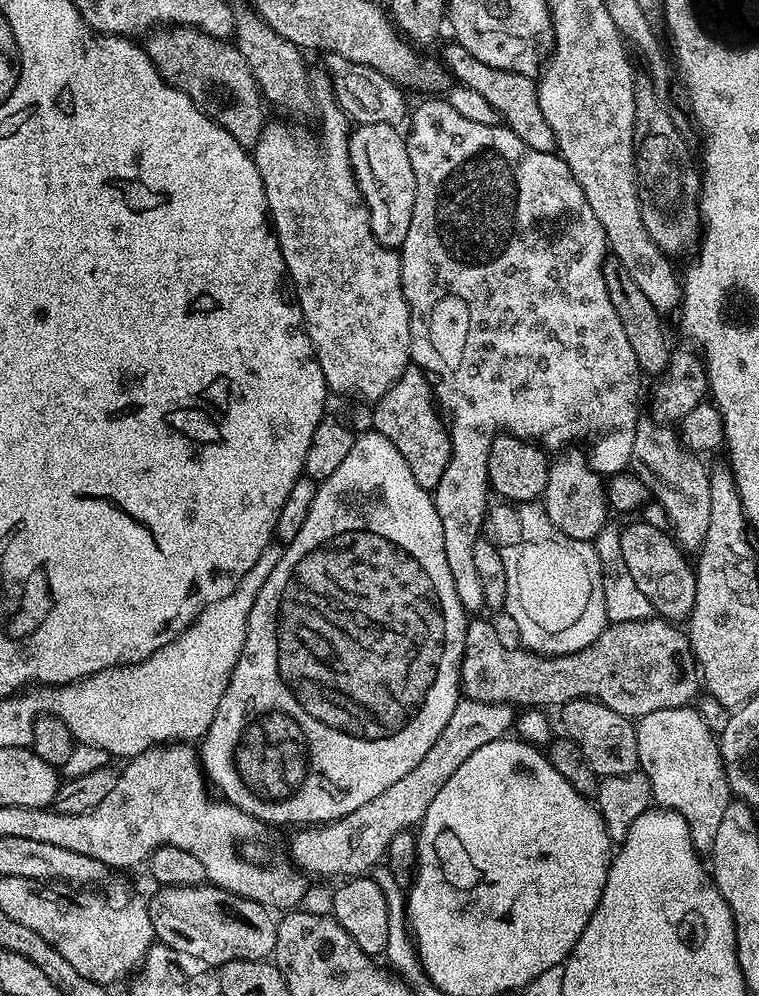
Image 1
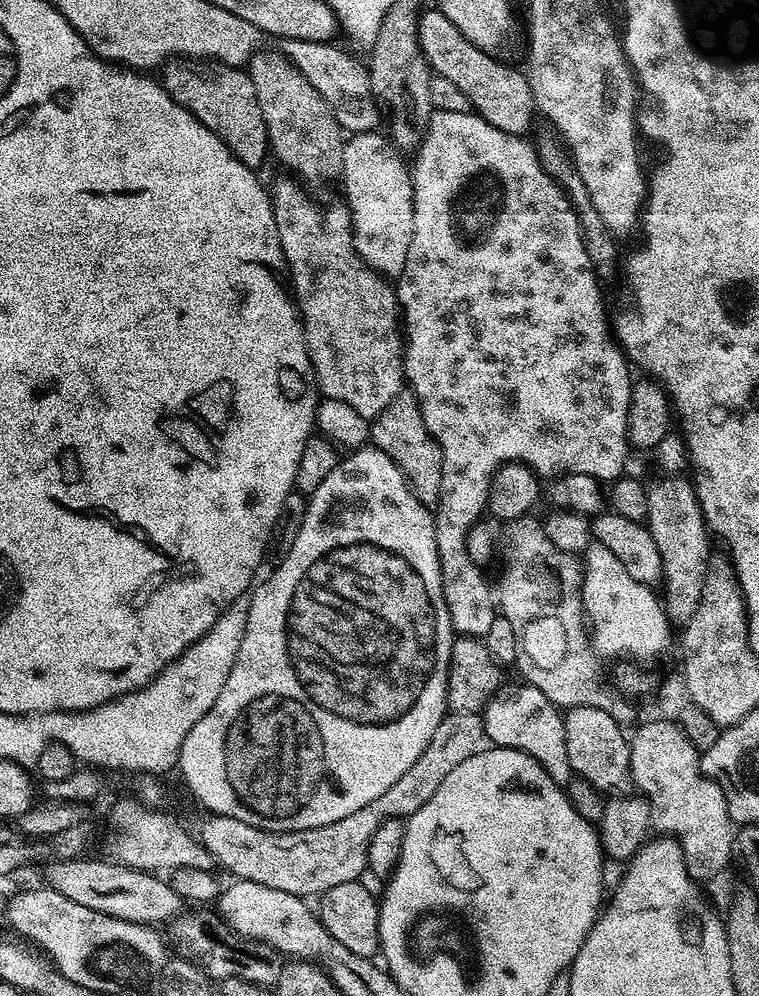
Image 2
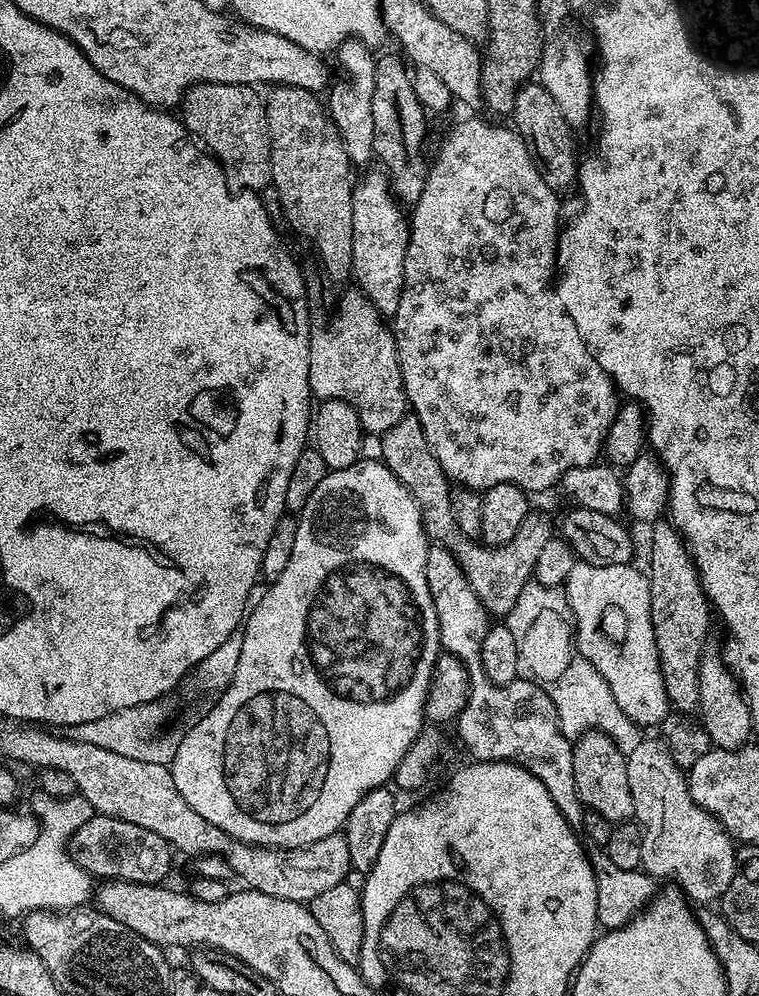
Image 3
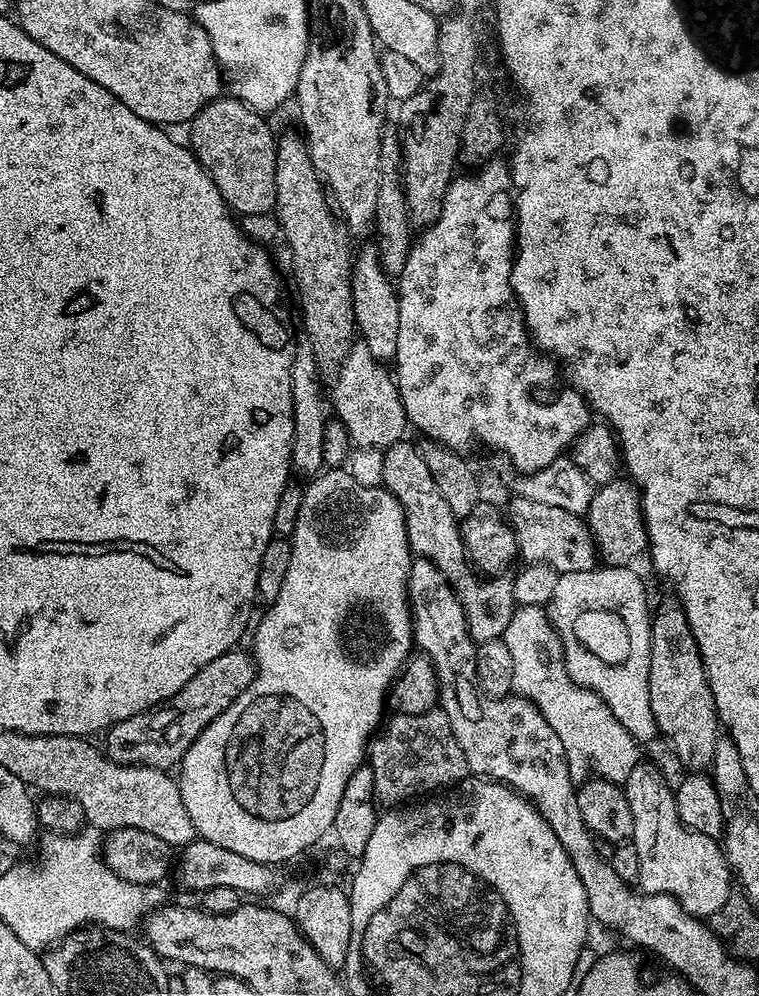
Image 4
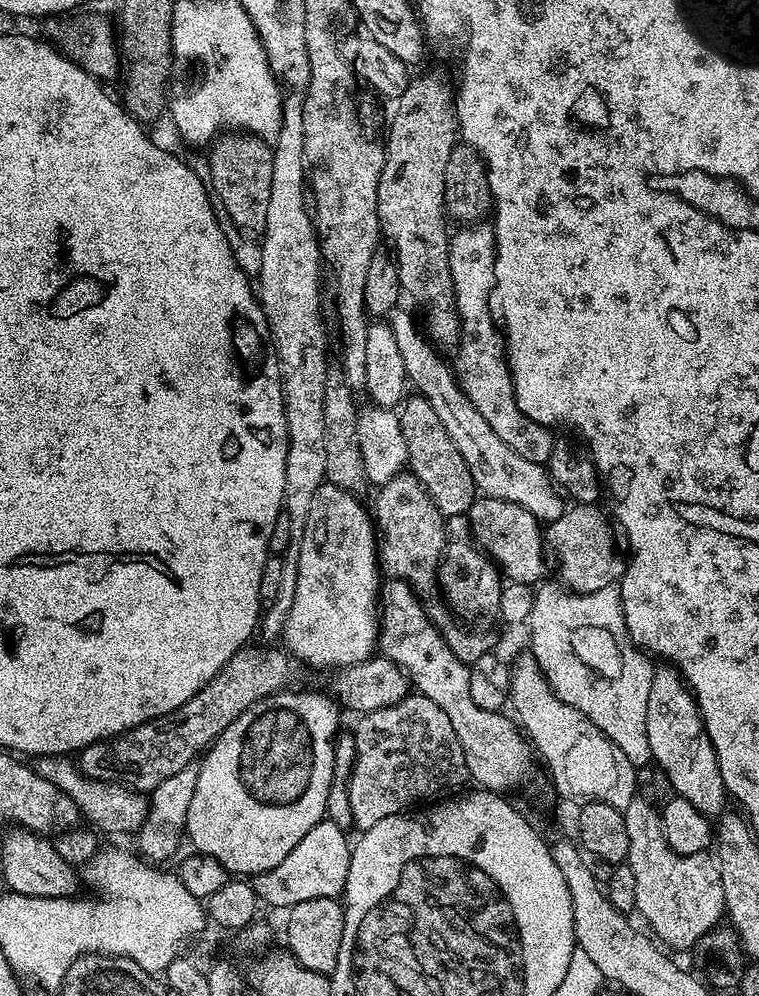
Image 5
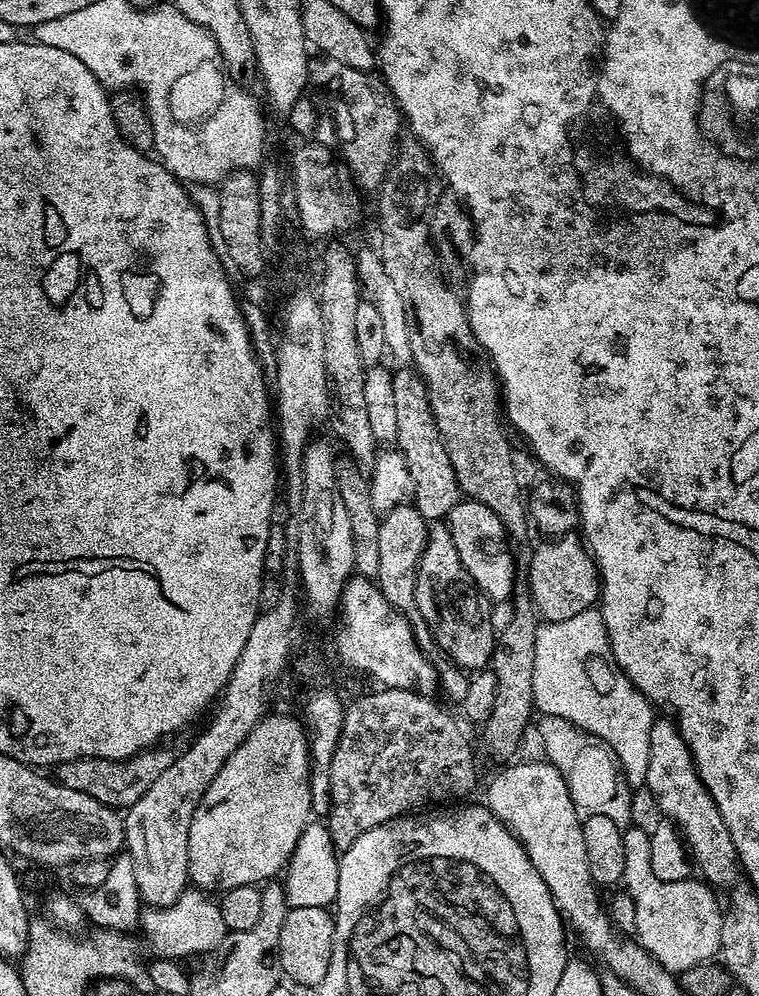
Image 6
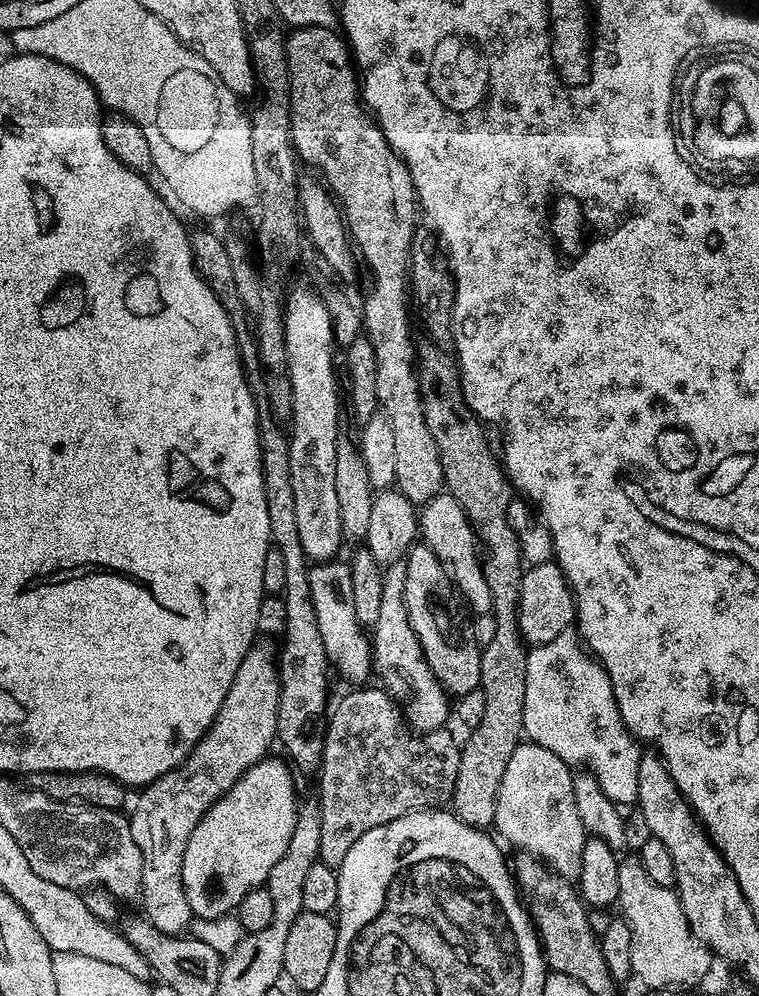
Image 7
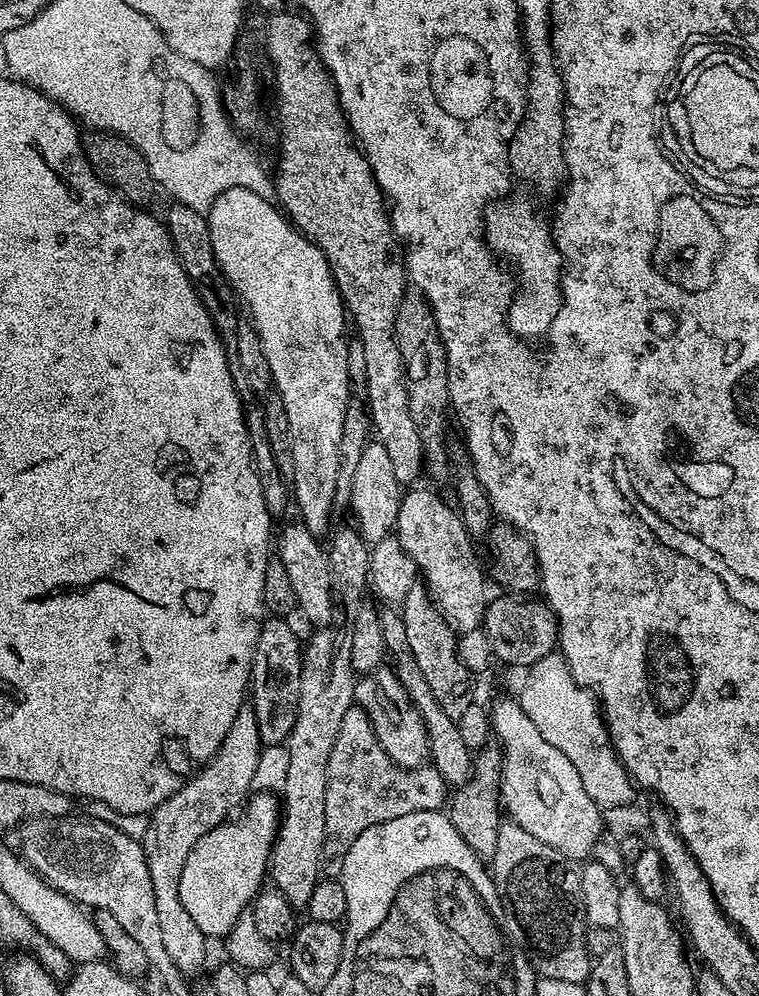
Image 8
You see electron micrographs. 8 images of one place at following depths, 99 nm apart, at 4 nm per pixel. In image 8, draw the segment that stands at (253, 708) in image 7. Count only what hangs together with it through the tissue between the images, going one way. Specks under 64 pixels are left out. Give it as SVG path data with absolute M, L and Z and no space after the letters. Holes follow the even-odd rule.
M244 706L234 718L230 730L226 730L226 738L222 738L222 746L218 746L212 759L179 790L170 794L170 798L161 802L147 817L144 825L142 847L150 870L150 882L154 882L154 907L158 910L162 942L170 958L174 958L174 966L178 966L185 978L192 978L203 966L208 948L204 945L207 943L202 930L198 930L194 918L190 918L182 906L182 900L178 898L182 866L186 866L186 858L190 858L190 850L194 850L198 838L225 823L245 803L253 789L252 782L261 749L256 716L251 707Z

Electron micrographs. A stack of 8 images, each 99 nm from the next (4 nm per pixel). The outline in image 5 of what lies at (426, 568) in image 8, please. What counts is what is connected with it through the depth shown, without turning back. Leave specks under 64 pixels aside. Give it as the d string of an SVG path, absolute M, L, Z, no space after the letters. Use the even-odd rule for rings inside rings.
M481 495L472 503L466 515L472 527L472 537L511 583L532 586L545 579L545 533L541 521L534 514L514 502Z

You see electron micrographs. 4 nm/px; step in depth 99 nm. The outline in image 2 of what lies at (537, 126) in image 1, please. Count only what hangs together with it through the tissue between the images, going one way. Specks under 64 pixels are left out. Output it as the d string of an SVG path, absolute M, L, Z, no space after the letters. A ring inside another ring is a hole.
M437 8L425 9L419 18L419 46L427 58L429 69L451 81L471 105L471 111L490 126L506 134L527 137L533 131L532 116L537 115L534 94L523 71L507 68L493 53L474 46L452 21Z

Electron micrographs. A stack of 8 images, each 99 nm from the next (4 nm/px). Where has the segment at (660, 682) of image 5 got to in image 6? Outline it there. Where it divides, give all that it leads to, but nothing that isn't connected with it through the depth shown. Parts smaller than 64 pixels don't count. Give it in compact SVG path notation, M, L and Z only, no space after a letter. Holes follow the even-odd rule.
M653 719L650 726L650 764L646 766L646 778L643 787L648 788L652 800L656 803L655 811L665 821L675 824L684 837L689 857L695 871L705 884L713 889L731 889L737 883L738 861L734 850L734 838L722 822L722 814L714 798L706 790L702 778L696 773L696 763L692 760L690 750L677 728L675 719Z

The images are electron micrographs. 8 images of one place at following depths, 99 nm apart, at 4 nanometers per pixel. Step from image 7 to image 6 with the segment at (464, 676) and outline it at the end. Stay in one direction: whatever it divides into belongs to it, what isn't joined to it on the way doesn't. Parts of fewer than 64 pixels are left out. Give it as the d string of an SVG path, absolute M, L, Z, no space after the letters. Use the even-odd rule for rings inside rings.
M434 520L428 524L428 541L424 547L424 553L420 559L420 566L416 569L416 603L414 605L415 611L424 619L425 625L429 629L432 628L436 631L436 640L440 643L440 648L457 664L460 668L468 668L467 670L484 670L489 667L492 651L496 645L497 633L492 631L492 627L488 624L488 610L490 607L490 601L483 592L480 591L480 587L470 578L470 574L462 566L462 558L458 558L458 549L454 546L454 538L450 538L450 530L448 529L447 523L444 520Z

